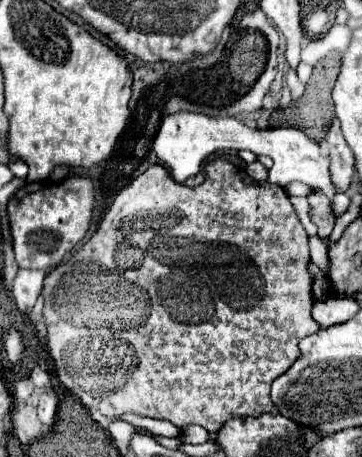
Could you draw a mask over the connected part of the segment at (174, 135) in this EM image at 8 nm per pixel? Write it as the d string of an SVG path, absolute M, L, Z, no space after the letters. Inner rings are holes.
M177 112L169 114L161 120L161 126L155 134L155 140L151 144L153 154L157 156L159 164L163 164L175 182L185 182L189 176L195 176L203 162L217 150L251 150L253 154L265 154L273 160L273 168L269 170L269 180L273 184L285 186L287 182L301 180L309 184L313 190L323 190L329 200L335 196L335 190L331 186L329 178L329 158L321 150L321 146L305 136L297 128L269 128L269 130L257 130L249 128L237 118L215 118L199 112Z

